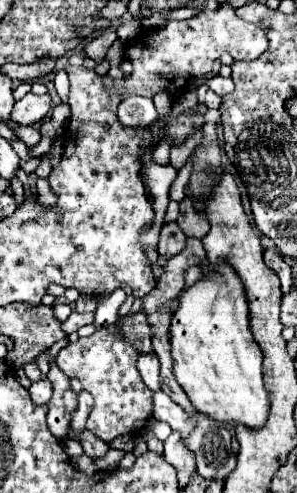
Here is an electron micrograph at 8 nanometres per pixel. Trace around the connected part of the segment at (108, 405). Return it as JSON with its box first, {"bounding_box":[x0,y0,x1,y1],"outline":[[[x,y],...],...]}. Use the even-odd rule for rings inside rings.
{"bounding_box":[55,323,153,443],"outline":[[[117,323],[97,329],[91,337],[79,339],[77,343],[69,343],[55,357],[59,369],[75,377],[83,383],[83,389],[89,391],[95,399],[93,411],[87,421],[87,429],[105,443],[111,443],[119,435],[141,435],[145,431],[145,423],[153,411],[153,391],[143,383],[135,363],[139,353],[135,347],[123,341],[121,333],[117,333]]]}

